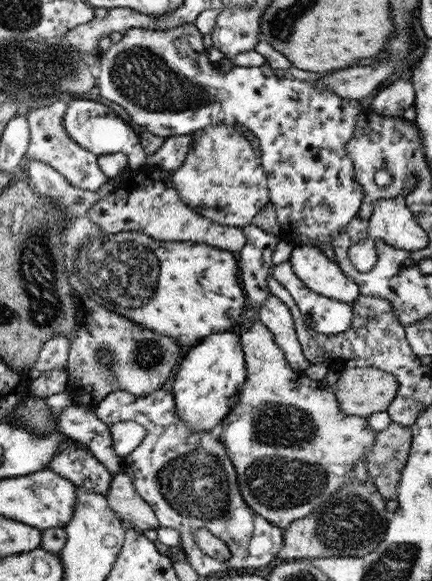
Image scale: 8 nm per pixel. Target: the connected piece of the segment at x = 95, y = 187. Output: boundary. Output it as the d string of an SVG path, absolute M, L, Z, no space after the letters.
M53 99L49 103L38 107L27 114L28 129L31 130L31 143L29 144L26 157L29 160L40 161L58 170L67 181L84 191L98 191L109 177L100 170L97 163L97 156L82 148L76 142L68 138L64 130L64 115L68 103L61 99Z

